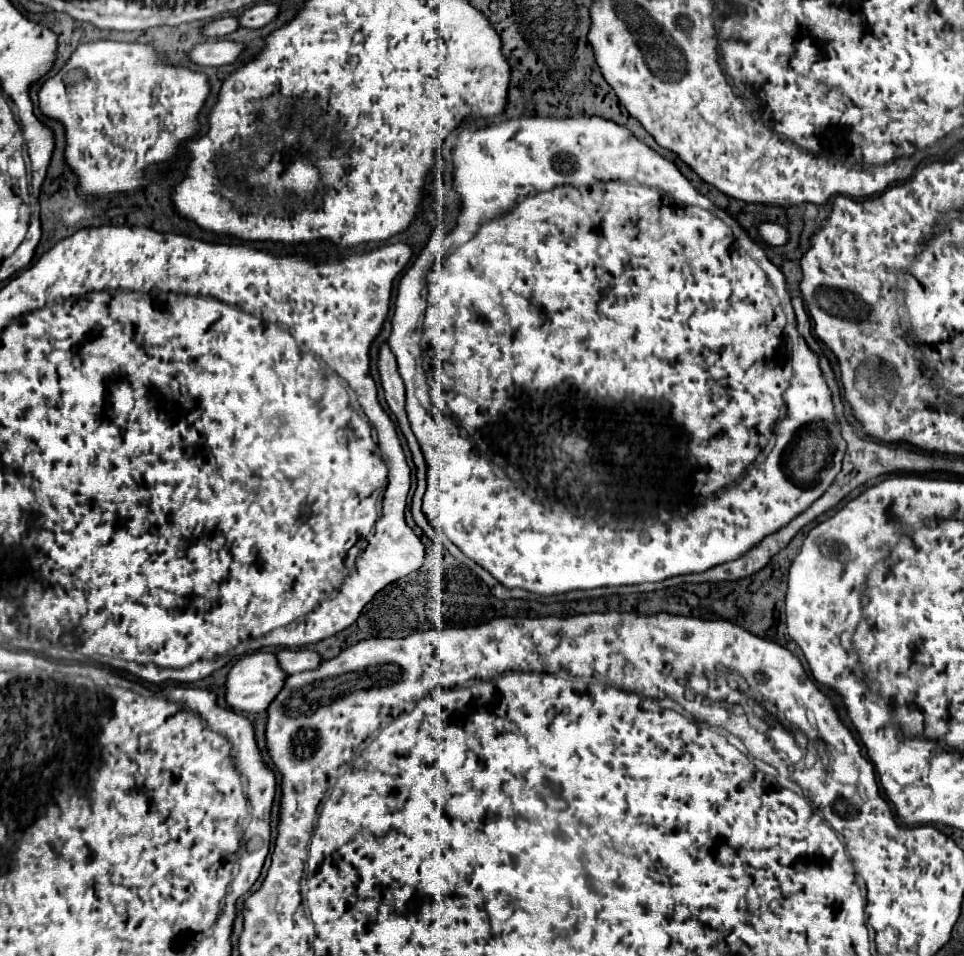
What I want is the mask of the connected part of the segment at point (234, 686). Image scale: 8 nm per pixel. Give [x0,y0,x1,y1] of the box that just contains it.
[226,653,288,713]

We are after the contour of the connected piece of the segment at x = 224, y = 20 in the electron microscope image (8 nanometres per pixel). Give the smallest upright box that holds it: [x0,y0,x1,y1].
[204,15,240,37]

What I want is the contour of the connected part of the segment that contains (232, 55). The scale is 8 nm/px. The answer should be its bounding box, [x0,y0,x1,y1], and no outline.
[192,41,244,67]

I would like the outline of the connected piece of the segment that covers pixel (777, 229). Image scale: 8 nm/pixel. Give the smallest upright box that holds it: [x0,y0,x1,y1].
[760,223,788,245]

